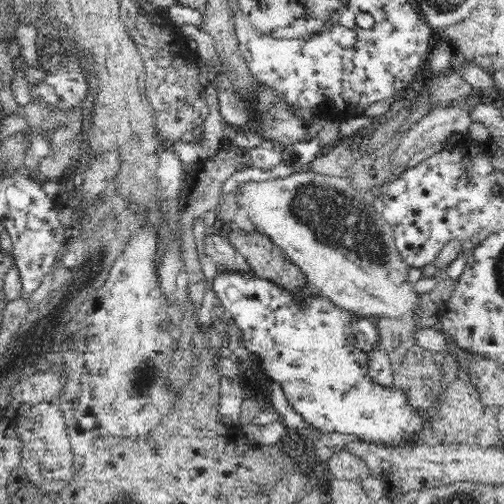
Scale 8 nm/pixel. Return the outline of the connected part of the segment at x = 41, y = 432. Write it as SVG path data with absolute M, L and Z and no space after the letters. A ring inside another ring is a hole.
M43 402L38 403L36 406L28 410L26 416L20 419L25 419L24 422L18 422L16 430L18 436L22 440L22 464L20 467L26 470L28 478L39 486L42 492L50 492L57 495L58 491L67 485L67 482L72 476L72 466L77 454L75 448L70 444L69 438L64 428L64 419L60 414L60 409L57 402Z

